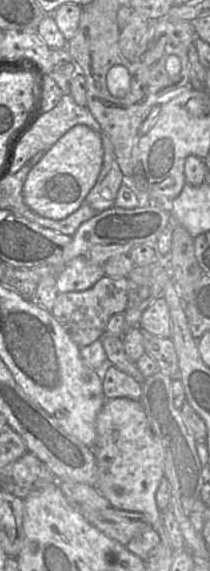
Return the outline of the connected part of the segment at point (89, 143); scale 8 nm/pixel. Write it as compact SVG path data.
M85 125L73 126L29 171L22 190L25 205L35 214L52 220L62 220L73 214L95 185L103 154L101 139L95 131Z

